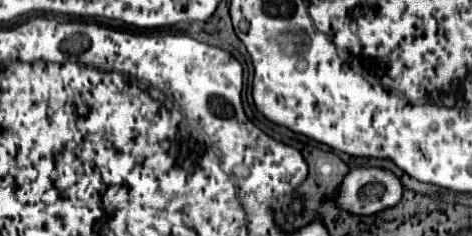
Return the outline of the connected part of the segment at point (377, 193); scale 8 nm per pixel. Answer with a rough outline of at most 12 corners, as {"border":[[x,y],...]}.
{"border":[[382,167],[352,169],[338,205],[372,215],[402,199],[400,179]]}

